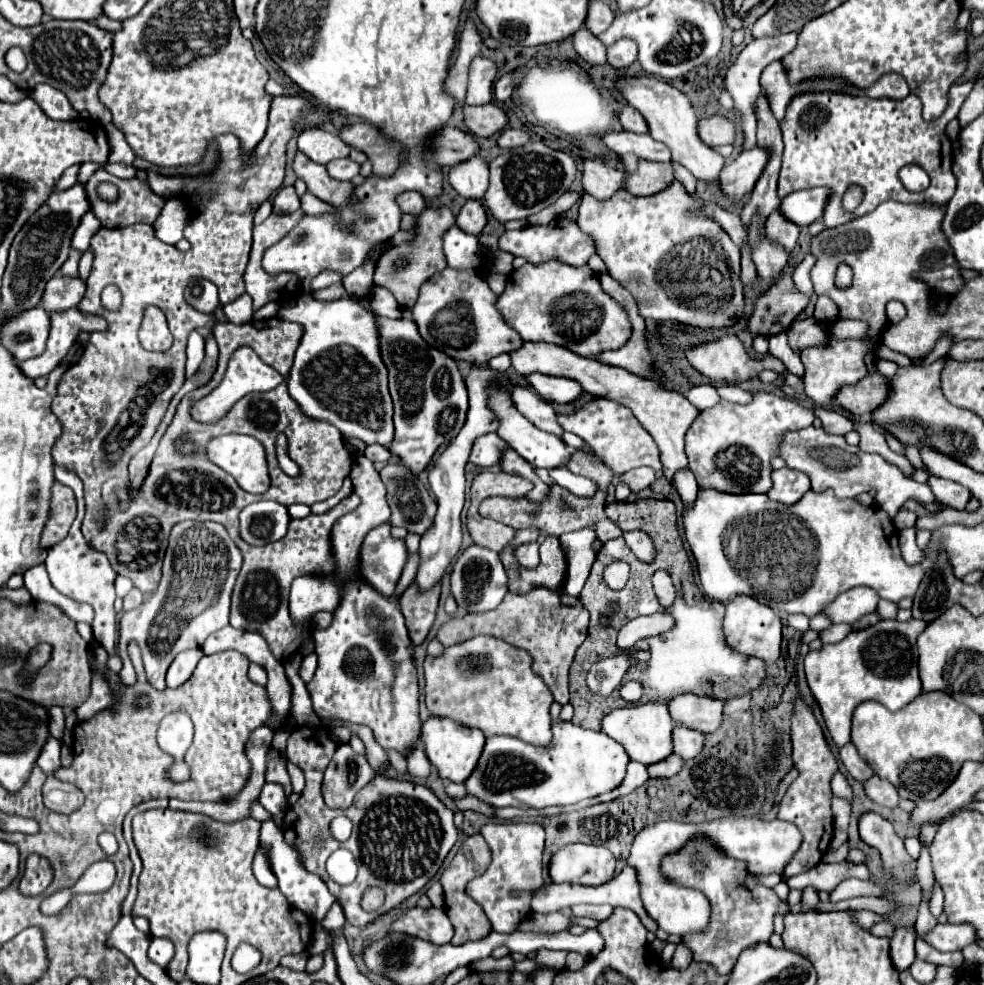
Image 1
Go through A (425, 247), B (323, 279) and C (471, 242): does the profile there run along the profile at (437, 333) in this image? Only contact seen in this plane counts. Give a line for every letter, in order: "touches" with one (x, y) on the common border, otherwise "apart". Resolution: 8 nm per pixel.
A: touches (423, 283)
B: apart
C: touches (466, 268)

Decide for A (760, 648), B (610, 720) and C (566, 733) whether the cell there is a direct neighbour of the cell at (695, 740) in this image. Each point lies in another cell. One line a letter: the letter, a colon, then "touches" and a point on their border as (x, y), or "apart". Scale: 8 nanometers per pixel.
A: apart
B: touches (672, 739)
C: apart

